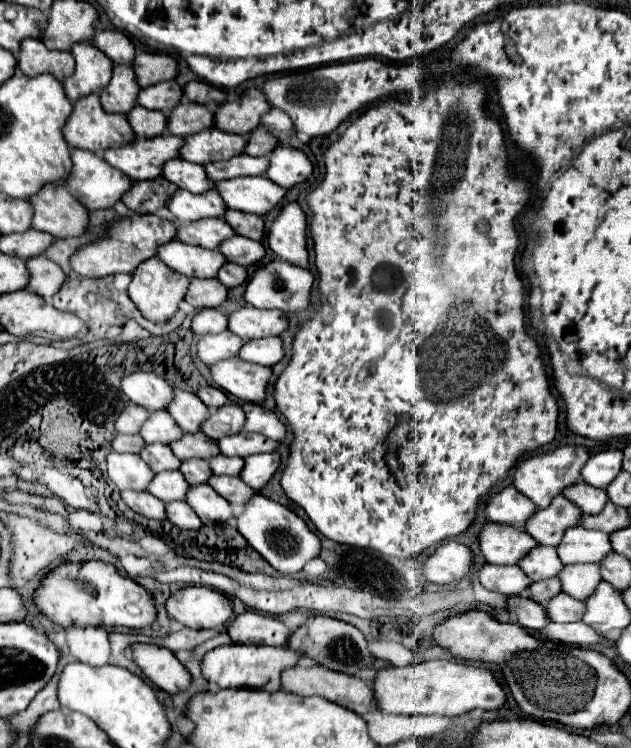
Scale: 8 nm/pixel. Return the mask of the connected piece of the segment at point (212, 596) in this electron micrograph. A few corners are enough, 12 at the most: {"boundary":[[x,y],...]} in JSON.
{"boundary":[[203,586],[167,600],[171,620],[189,628],[223,628],[233,620],[225,594]]}

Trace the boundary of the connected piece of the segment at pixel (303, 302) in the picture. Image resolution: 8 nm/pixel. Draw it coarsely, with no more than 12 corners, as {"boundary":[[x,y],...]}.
{"boundary":[[275,258],[259,266],[243,298],[255,308],[309,306],[313,274]]}

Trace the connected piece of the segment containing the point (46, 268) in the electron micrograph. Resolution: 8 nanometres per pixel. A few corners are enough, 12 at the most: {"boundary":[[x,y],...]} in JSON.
{"boundary":[[45,256],[25,260],[27,290],[49,300],[63,284]]}

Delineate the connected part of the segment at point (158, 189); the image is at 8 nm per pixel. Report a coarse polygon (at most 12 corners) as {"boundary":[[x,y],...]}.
{"boundary":[[157,180],[133,182],[123,204],[137,214],[153,214],[177,190]]}

